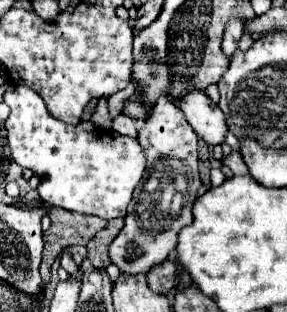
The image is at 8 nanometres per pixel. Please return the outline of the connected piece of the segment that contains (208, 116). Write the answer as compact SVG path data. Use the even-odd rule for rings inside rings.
M192 90L192 94L184 94L180 100L180 108L194 128L194 132L206 142L206 144L222 144L224 134L228 130L224 122L222 110L212 102L212 98L206 94L206 90Z

